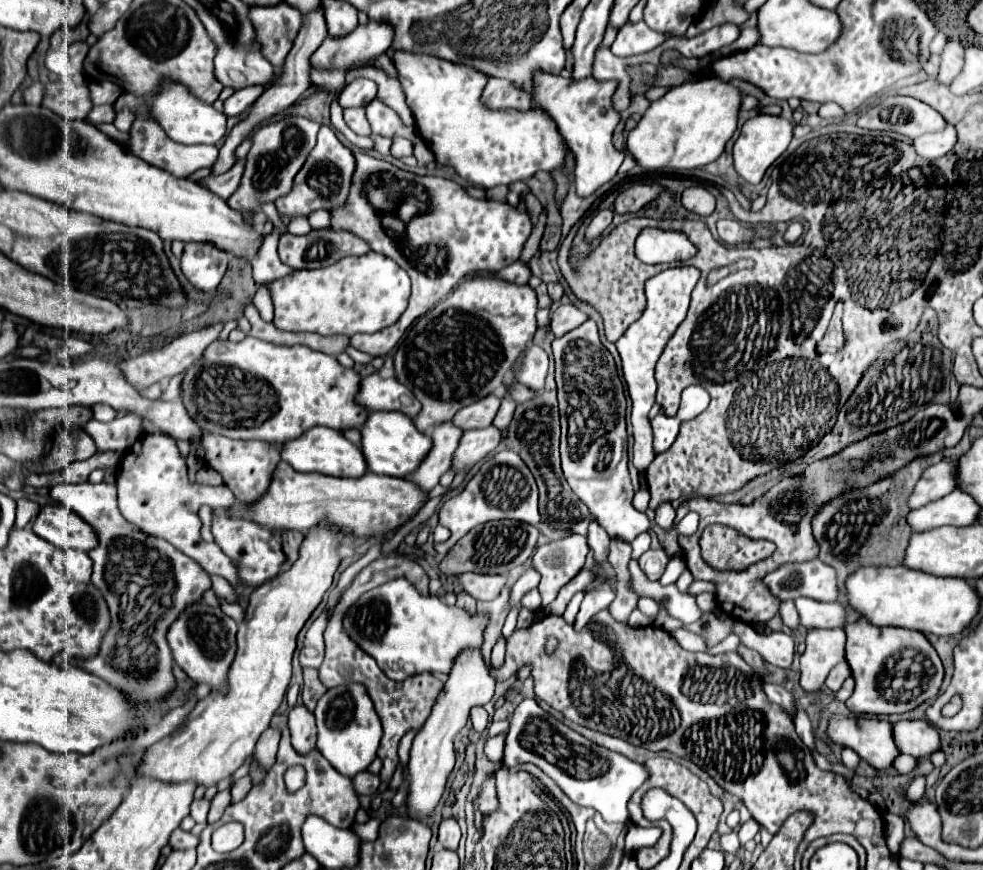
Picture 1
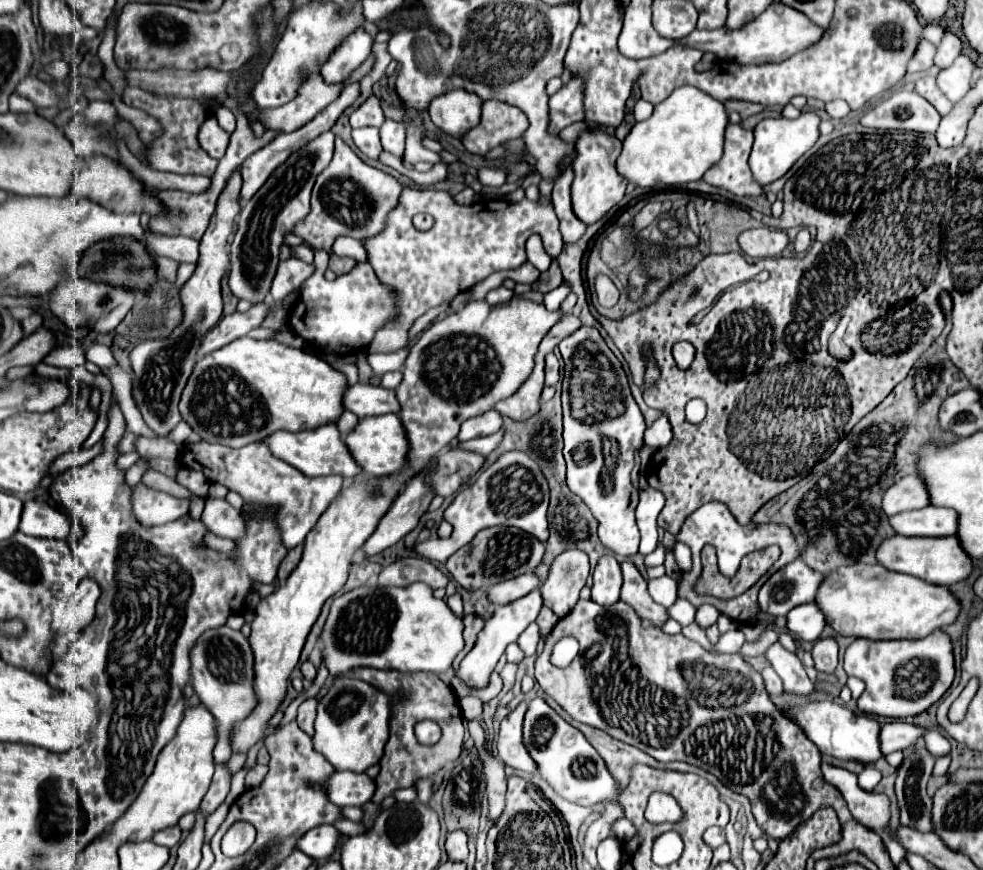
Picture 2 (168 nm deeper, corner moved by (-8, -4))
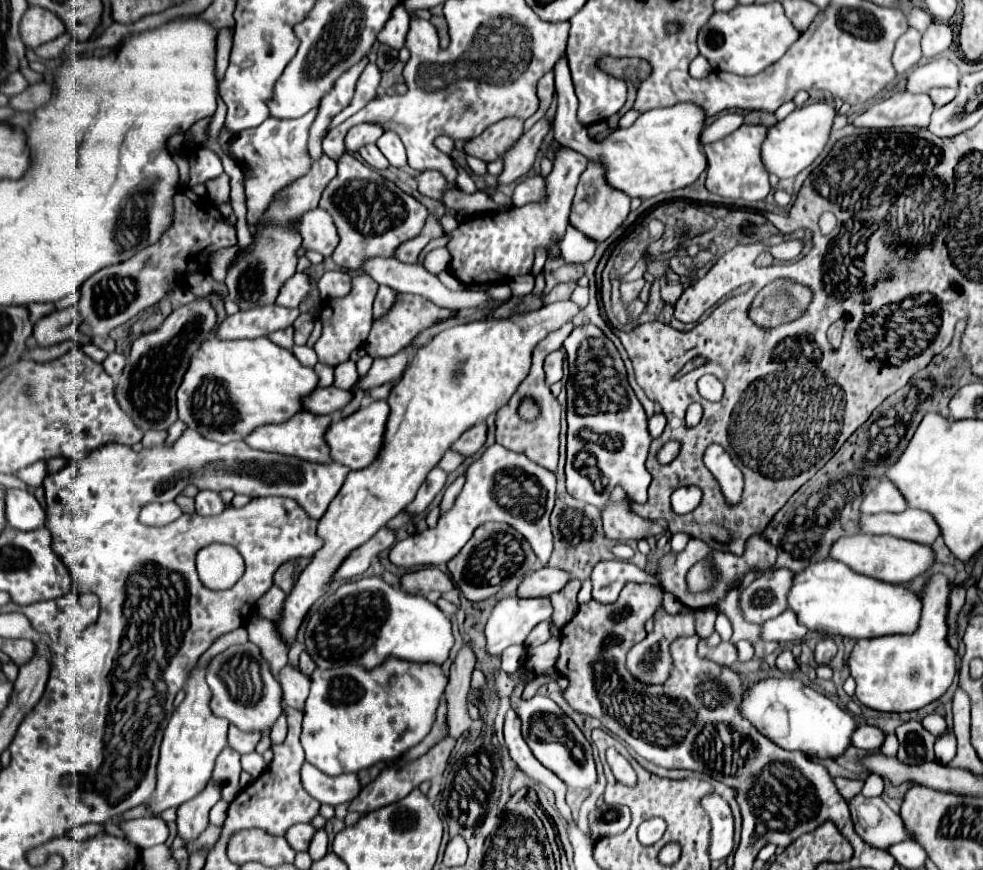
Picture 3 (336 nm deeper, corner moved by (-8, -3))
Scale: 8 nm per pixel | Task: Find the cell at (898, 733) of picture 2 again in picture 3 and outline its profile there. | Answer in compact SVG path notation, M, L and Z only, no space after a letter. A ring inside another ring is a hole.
M859 724L855 734L851 734L851 746L871 752L871 750L879 750L879 746L883 744L883 738L885 734L879 728L869 724Z

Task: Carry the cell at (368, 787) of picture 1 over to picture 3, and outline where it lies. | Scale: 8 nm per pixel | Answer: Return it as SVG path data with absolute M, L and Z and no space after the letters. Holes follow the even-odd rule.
M305 762L301 768L301 784L309 792L309 796L319 800L321 804L331 804L331 806L351 802L361 790L357 774L327 776L309 762Z

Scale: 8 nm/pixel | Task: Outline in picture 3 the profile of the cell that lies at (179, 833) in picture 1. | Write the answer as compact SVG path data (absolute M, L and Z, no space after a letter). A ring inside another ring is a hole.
M133 818L133 820L123 820L119 824L123 830L125 838L139 848L149 848L163 844L169 836L169 828L161 818Z

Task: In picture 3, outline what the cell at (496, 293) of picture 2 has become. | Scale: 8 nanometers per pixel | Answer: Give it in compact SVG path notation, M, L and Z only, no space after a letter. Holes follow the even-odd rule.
M373 258L373 260L367 260L365 264L365 270L367 274L377 282L377 284L385 284L385 286L391 286L395 292L411 292L411 294L419 294L419 296L425 296L429 298L431 302L435 302L437 306L443 306L443 308L471 308L471 306L479 306L483 302L489 300L489 296L483 292L483 290L477 290L477 292L471 292L471 290L461 290L461 292L453 292L449 288L445 288L441 284L441 280L433 274L429 274L423 266L419 264L403 264L395 258Z

